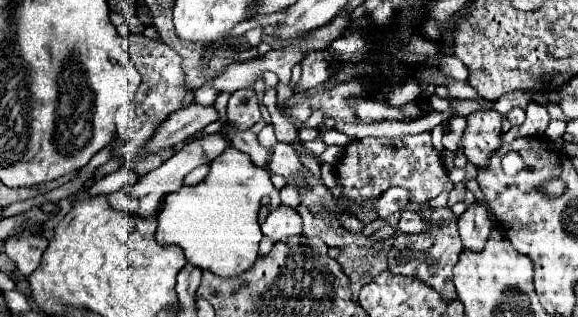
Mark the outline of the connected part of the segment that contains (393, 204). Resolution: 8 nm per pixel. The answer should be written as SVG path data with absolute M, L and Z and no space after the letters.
M390 188L384 196L380 196L376 200L376 210L380 214L380 218L384 220L386 216L402 210L404 206L408 206L410 198L408 198L408 190L406 188Z

